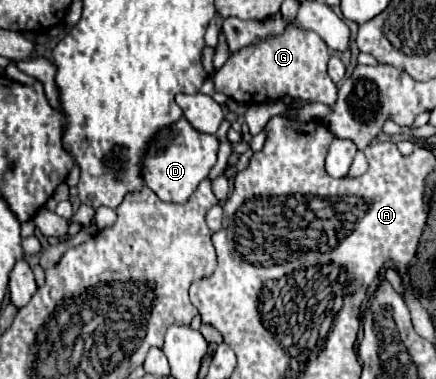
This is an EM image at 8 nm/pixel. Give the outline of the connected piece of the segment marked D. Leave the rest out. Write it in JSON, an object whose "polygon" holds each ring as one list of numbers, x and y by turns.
{"polygon":[[184,117,174,125,162,129,154,141,150,143,146,157,144,157,144,181,146,185,162,199,184,203,196,191,200,181,208,177,208,171,216,163,218,153,218,139,214,135,206,135,196,131]]}

